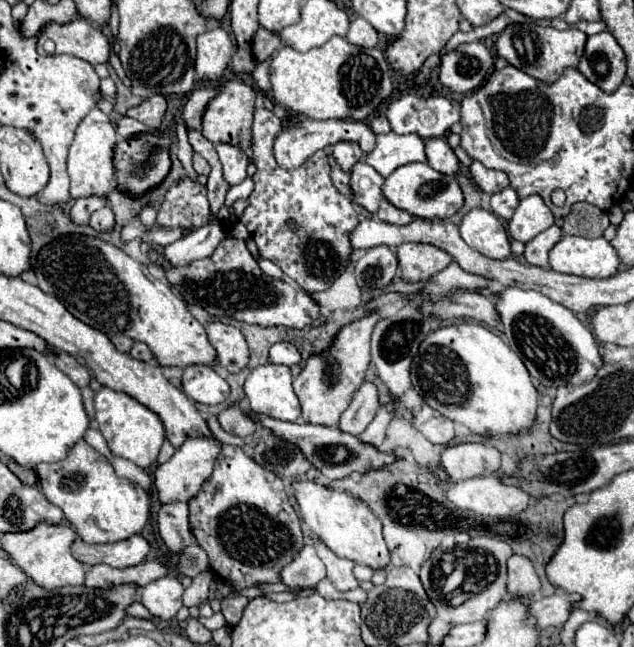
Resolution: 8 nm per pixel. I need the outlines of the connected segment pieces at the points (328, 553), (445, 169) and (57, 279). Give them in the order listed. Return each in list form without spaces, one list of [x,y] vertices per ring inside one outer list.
[[[312,538],[314,542],[314,548],[318,552],[318,556],[322,558],[322,562],[326,564],[326,570],[328,570],[328,578],[335,580],[336,588],[342,588],[342,592],[348,592],[352,588],[358,588],[358,580],[354,578],[352,574],[352,568],[354,568],[354,562],[352,560],[346,560],[346,558],[338,558],[322,540],[318,538]]]
[[[428,138],[426,158],[428,158],[428,164],[442,174],[456,174],[460,170],[460,162],[454,150],[448,146],[446,138]]]
[[[86,234],[58,236],[38,252],[32,270],[38,278],[38,288],[56,296],[70,314],[74,314],[84,324],[108,334],[110,338],[122,332],[132,340],[148,344],[160,366],[184,368],[190,364],[216,364],[216,350],[212,350],[212,344],[206,338],[206,328],[188,312],[186,304],[170,290],[168,284],[154,278],[144,264],[132,260],[118,246]]]

